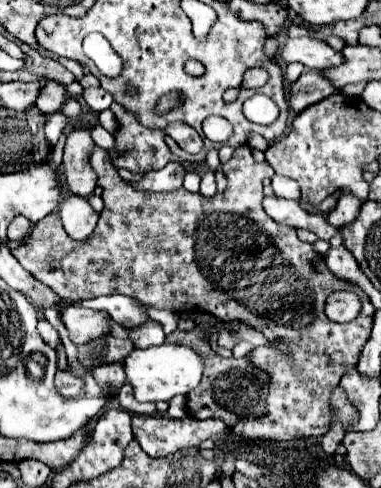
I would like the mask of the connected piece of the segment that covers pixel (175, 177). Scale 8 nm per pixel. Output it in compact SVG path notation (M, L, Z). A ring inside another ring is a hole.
M169 162L165 168L147 174L131 174L129 170L119 170L119 176L123 176L123 180L131 180L131 184L137 188L147 188L151 192L171 192L183 188L185 174L187 170L181 162Z

